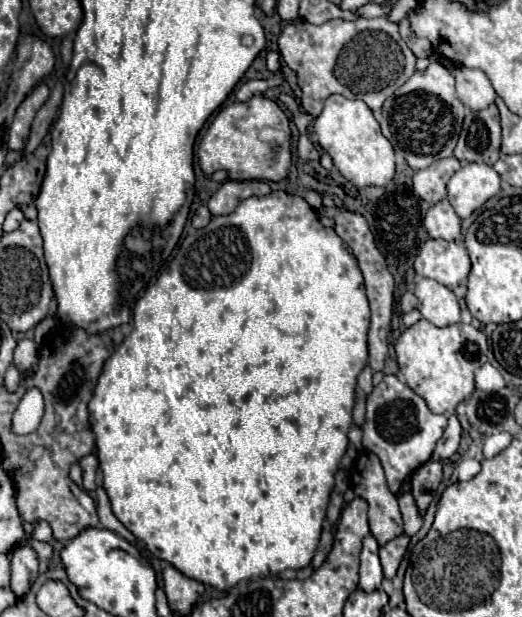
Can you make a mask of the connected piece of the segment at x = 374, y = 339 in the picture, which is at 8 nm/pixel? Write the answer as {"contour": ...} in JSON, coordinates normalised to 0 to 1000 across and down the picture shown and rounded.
{"contour":[[[621,337],[613,340],[621,350],[632,350],[644,357],[644,379],[674,402],[686,428],[690,428],[690,438],[693,438],[693,447],[697,447],[697,460],[701,460],[701,480],[705,480],[705,489],[709,489],[709,502],[713,502],[713,522],[709,522],[709,538],[705,538],[705,567],[709,567],[709,577],[705,577],[705,590],[701,596],[693,600],[693,606],[686,609],[686,629],[697,635],[697,642],[709,642],[713,635],[713,609],[716,603],[732,600],[736,596],[736,587],[739,587],[739,577],[743,577],[743,528],[747,528],[747,515],[751,515],[751,493],[755,493],[755,451],[751,444],[743,441],[743,431],[739,431],[739,418],[728,412],[728,405],[720,402],[716,395],[716,382],[705,370],[705,360],[693,347],[678,347],[678,344],[667,344],[667,340],[655,340],[655,337]]]}

